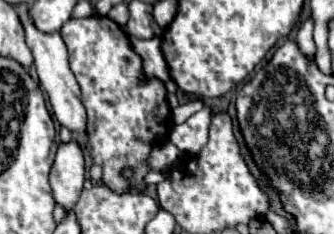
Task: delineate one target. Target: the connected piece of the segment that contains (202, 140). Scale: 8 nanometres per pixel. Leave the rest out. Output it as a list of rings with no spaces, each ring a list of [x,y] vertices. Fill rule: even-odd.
[[[204,107],[192,117],[188,117],[182,125],[174,125],[168,139],[186,155],[186,157],[196,157],[200,149],[208,141],[208,129],[210,129],[210,119],[212,119],[212,109]]]

